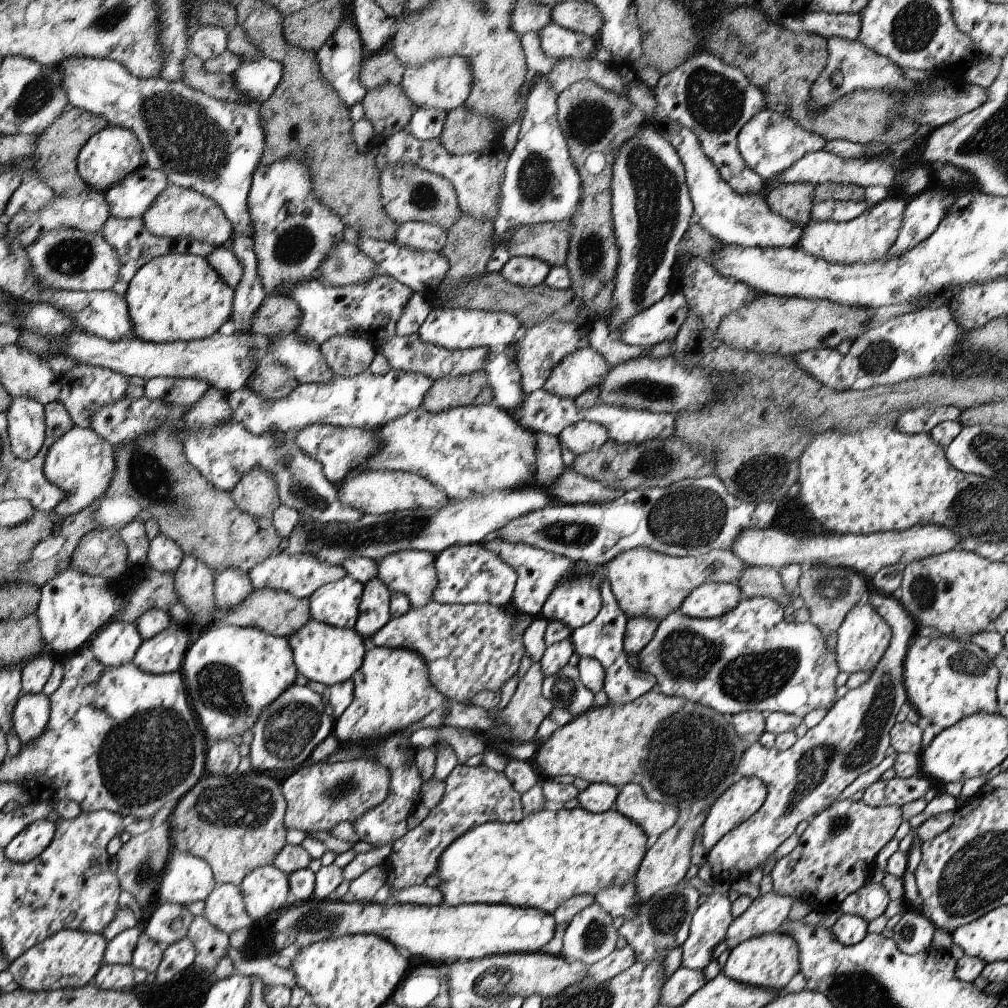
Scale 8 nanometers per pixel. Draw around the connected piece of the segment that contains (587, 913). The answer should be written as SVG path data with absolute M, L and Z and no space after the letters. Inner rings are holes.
M594 903L580 910L565 928L563 947L560 955L568 962L581 960L585 965L594 964L606 958L616 949L616 942L621 930L614 928L614 918L610 916L598 903Z

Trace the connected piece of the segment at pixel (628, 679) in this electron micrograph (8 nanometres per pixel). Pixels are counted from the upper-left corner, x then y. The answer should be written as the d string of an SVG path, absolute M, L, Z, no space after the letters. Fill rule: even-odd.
M607 577L600 584L600 594L602 608L598 618L591 620L588 628L573 631L570 639L576 654L580 658L590 656L590 658L598 660L604 666L605 679L603 691L608 695L610 704L622 706L651 691L657 682L653 674L635 669L628 663L628 655L625 653L623 640L629 618L620 610Z

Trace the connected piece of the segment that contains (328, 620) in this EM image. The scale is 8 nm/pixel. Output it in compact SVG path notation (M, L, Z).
M350 575L321 586L310 596L311 618L336 628L354 629L364 585Z

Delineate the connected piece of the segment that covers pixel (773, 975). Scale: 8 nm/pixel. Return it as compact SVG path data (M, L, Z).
M768 933L754 937L738 944L730 951L728 960L721 971L728 978L745 985L774 988L780 991L800 972L800 956L798 944L790 934Z

